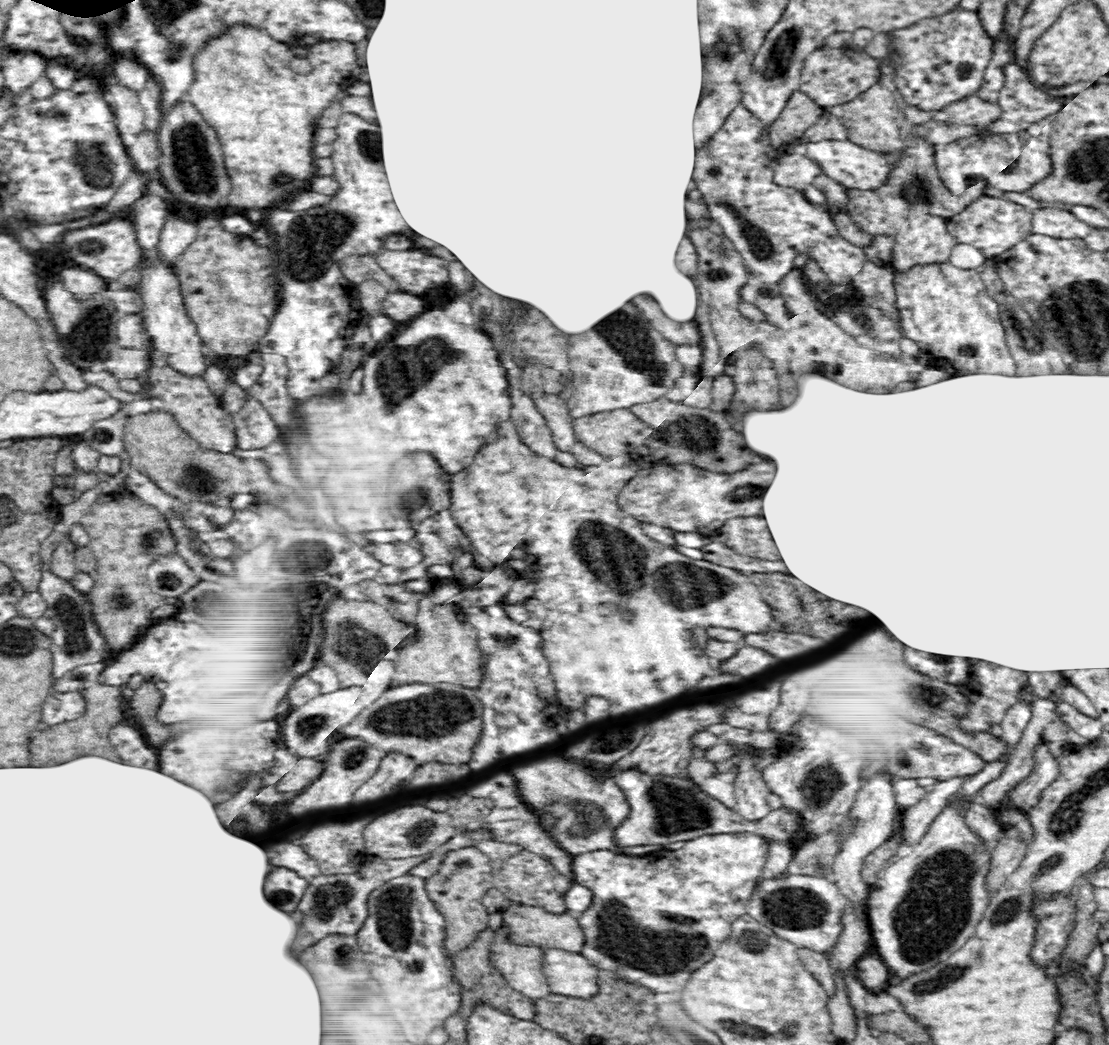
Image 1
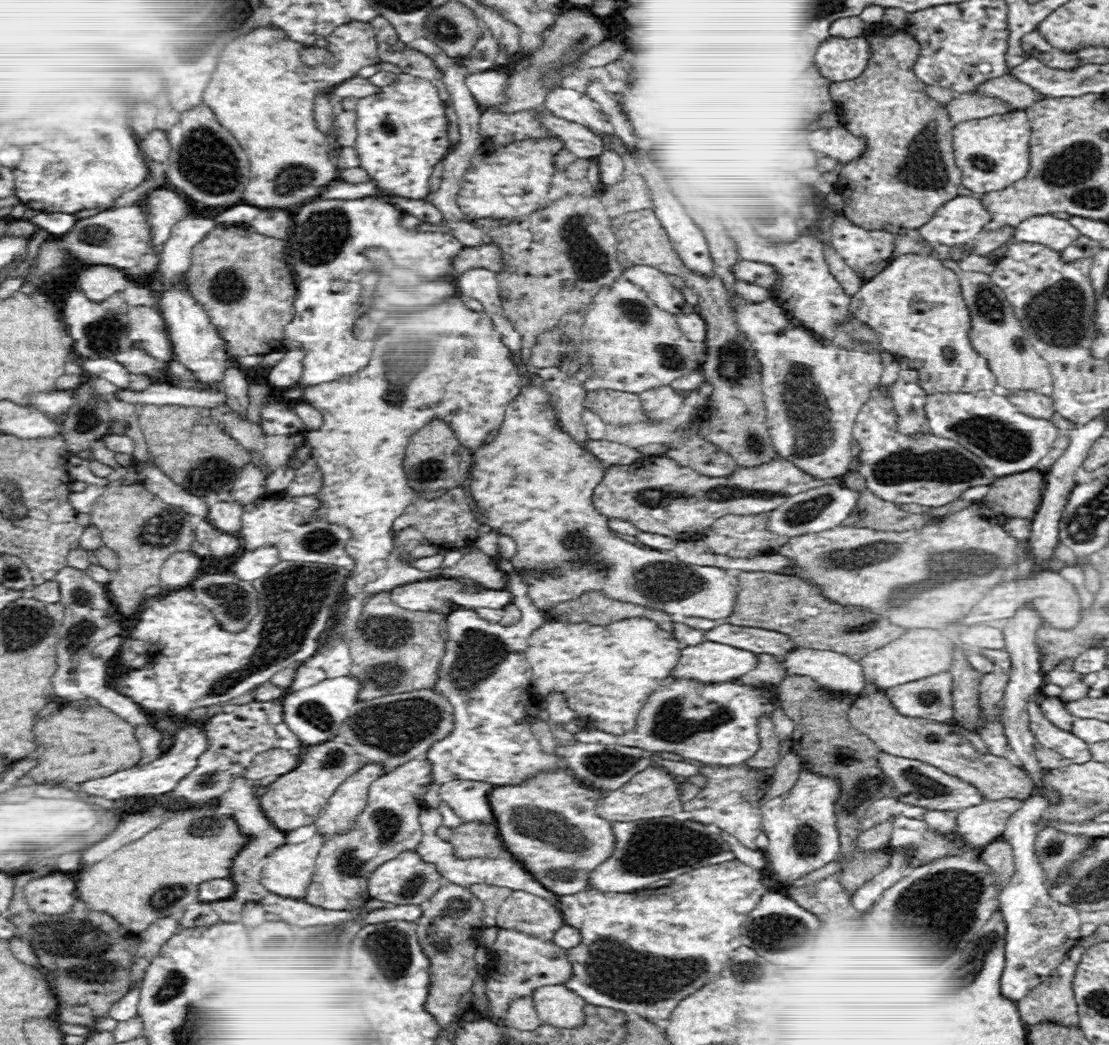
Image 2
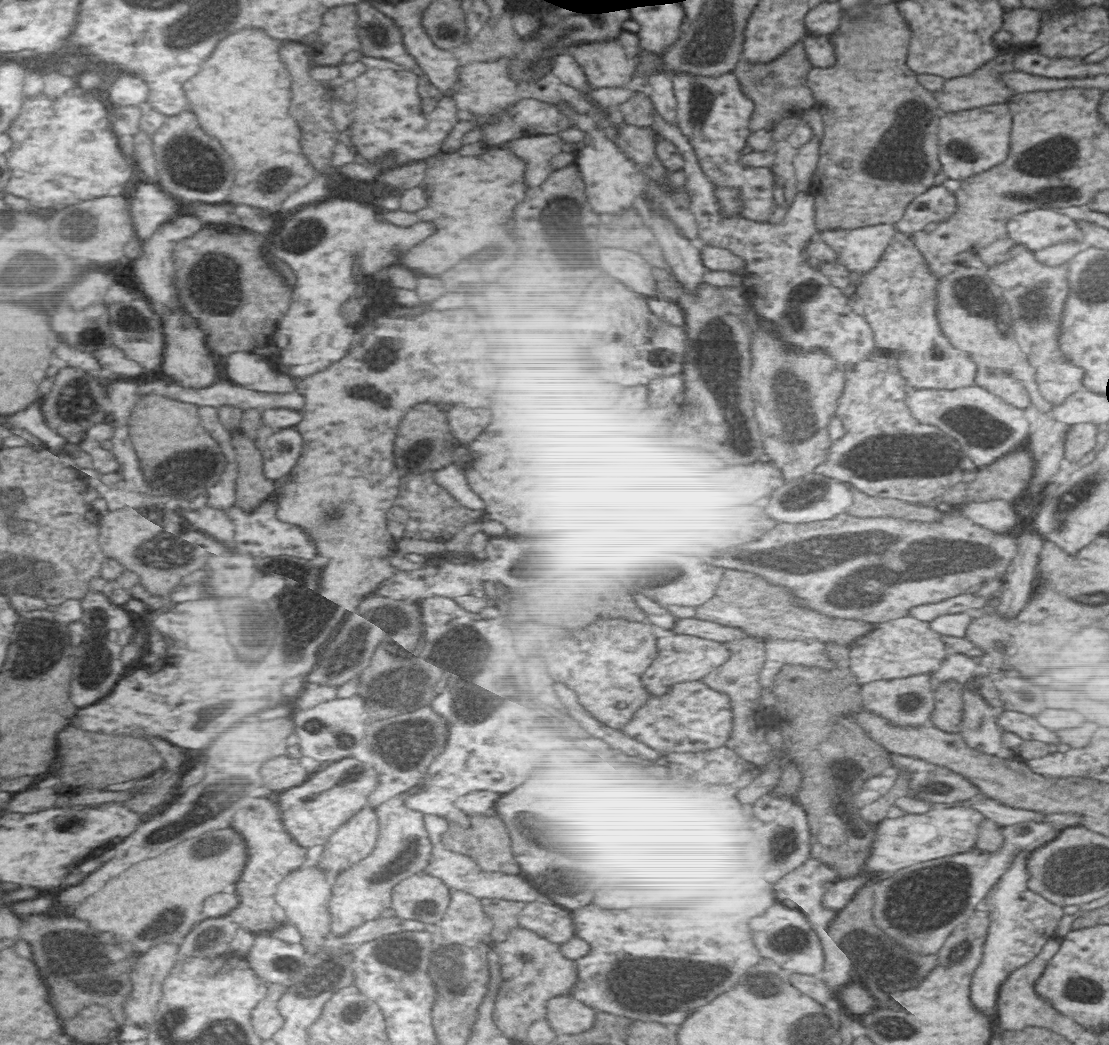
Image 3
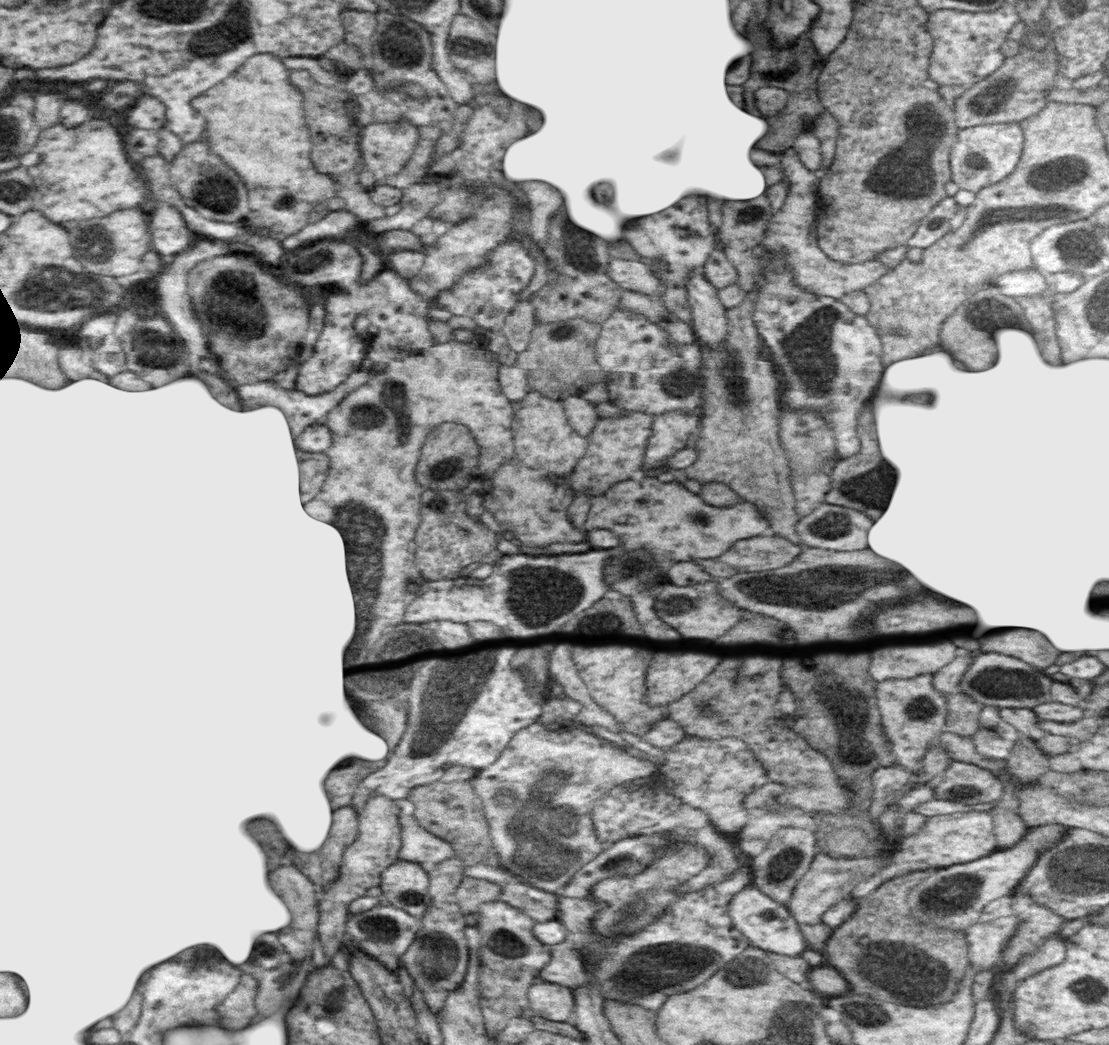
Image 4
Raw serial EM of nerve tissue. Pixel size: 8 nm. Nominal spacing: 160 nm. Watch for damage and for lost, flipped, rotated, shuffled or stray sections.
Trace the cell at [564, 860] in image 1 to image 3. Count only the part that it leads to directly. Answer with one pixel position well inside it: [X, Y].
[461, 873]

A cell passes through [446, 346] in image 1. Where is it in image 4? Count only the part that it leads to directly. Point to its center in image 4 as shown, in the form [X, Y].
[355, 537]

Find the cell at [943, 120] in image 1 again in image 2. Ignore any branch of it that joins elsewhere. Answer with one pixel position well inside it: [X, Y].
[1008, 89]

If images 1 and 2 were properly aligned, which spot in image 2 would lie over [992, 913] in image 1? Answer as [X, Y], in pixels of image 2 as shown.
[980, 932]

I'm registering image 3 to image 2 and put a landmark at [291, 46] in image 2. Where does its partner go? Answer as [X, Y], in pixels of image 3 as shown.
[275, 36]

